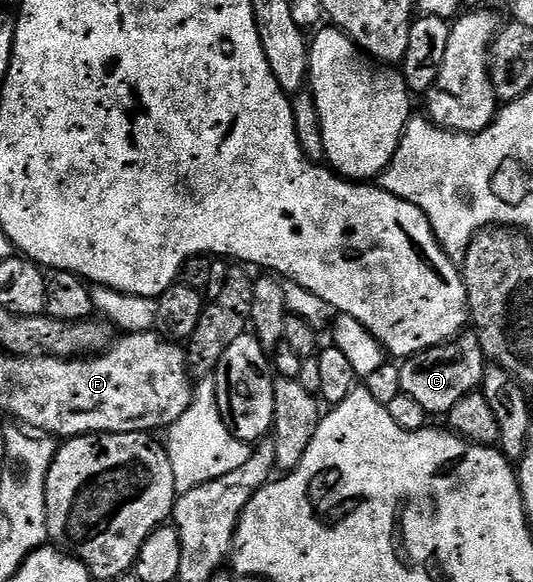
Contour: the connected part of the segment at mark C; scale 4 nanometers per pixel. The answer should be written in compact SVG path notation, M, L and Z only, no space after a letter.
M462 334L453 337L445 344L402 359L399 367L402 391L399 398L393 399L387 407L391 418L395 418L395 422L403 426L403 430L414 432L426 427L425 412L444 417L451 410L451 406L459 402L459 398L478 391L487 361L483 346L476 334Z

